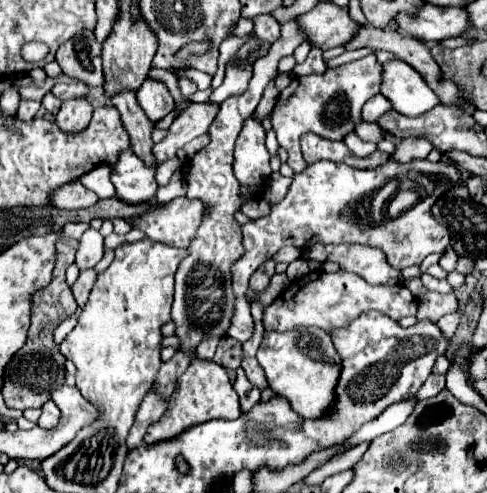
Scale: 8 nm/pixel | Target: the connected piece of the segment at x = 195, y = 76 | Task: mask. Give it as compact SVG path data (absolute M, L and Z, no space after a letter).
M196 69L177 70L174 73L176 76L184 75L191 79L197 85L198 90L209 88L212 82L212 76Z

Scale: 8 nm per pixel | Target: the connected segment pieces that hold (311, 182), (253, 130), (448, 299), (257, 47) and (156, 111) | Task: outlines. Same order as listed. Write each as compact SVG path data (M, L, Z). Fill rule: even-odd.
M326 160L310 164L304 172L294 176L290 192L280 204L274 204L270 208L268 216L256 218L250 224L242 226L244 254L230 268L232 290L234 290L234 314L230 320L230 328L226 330L226 336L238 342L246 342L252 336L254 320L250 316L248 280L260 264L270 260L284 246L284 240L292 242L298 248L302 248L304 244L318 244L318 242L322 244L348 242L348 244L374 246L386 254L390 266L394 266L396 270L418 266L432 252L442 254L450 245L450 230L434 220L430 208L434 200L438 200L442 190L458 184L458 180L460 180L460 170L456 170L454 164L446 162L432 164L428 160L418 160L410 164L394 164L392 160L388 160L386 164L372 170L354 170L346 164L326 162ZM410 170L420 174L434 174L434 194L424 196L418 204L402 212L398 218L384 218L382 222L374 224L370 218L372 192L376 194L380 190L380 184L386 184L388 180L406 174Z
M246 118L242 132L236 140L236 152L234 152L234 176L240 184L250 184L252 188L262 188L272 170L270 170L270 152L264 146L264 128L254 118Z
M426 292L418 300L418 314L416 314L416 318L418 320L432 320L432 322L436 322L438 318L456 311L457 308L458 300L453 293L438 294L438 292Z
M256 34L250 36L246 44L238 48L238 52L228 60L226 64L226 78L220 88L216 88L208 102L222 104L230 96L244 94L248 90L248 82L252 78L252 66L258 58L266 56L270 52L270 42L258 38Z
M148 78L140 86L138 104L142 106L142 110L150 122L158 122L166 114L170 114L170 110L174 110L174 100L172 100L168 88L164 86L164 82L152 80L152 78Z

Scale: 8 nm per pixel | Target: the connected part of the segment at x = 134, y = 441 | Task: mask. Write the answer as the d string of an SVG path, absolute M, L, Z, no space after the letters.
M152 390L144 396L142 404L140 404L140 410L136 414L136 422L130 430L130 436L128 436L128 448L138 448L144 444L144 434L148 430L148 426L152 422L156 422L162 412L166 410L166 400L162 400L160 396L156 396Z

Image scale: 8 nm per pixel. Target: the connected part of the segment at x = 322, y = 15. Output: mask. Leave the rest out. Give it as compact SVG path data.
M334 2L316 4L310 12L302 14L298 22L308 34L308 42L322 50L348 44L360 28L360 24L350 18L348 6L340 8Z

